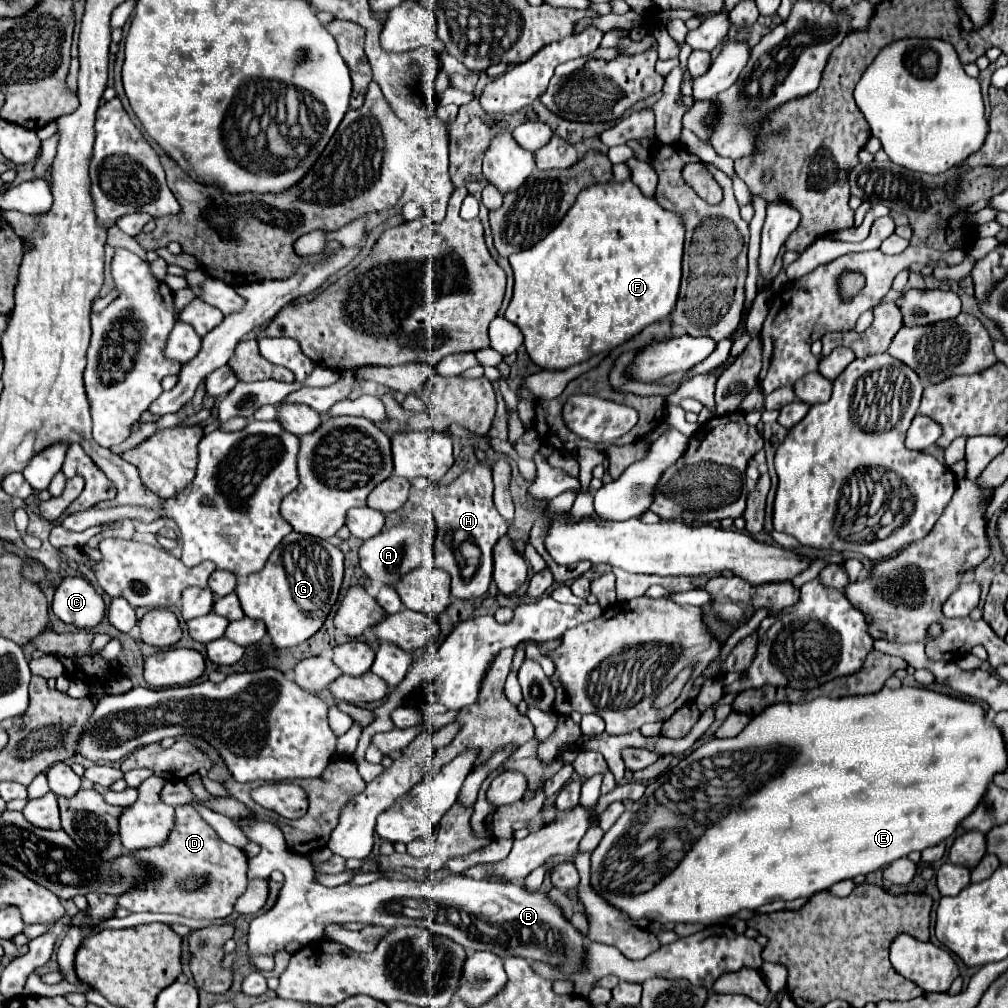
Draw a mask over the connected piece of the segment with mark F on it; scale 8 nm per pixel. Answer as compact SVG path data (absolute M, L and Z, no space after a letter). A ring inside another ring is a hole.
M627 179L623 183L617 183L617 181L597 183L595 187L589 187L587 191L579 193L575 207L571 207L571 211L567 211L567 215L563 217L563 223L559 223L559 227L555 227L555 231L551 231L551 235L541 239L535 247L531 247L527 251L519 251L509 257L509 263L515 273L515 291L513 291L513 299L509 303L509 307L507 307L505 319L515 323L521 329L521 333L525 335L525 347L535 365L539 365L543 369L567 369L571 365L583 363L601 351L607 351L607 349L613 349L613 347L625 343L627 339L631 339L633 335L643 331L647 325L669 317L669 313L675 307L677 293L679 293L683 241L685 241L683 217L679 213L671 213L671 211L663 209L655 197L645 197L631 179Z

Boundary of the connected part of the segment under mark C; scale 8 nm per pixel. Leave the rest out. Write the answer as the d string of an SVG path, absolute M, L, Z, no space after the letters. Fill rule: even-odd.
M65 577L53 597L53 613L77 629L93 629L105 615L101 595L85 577Z

